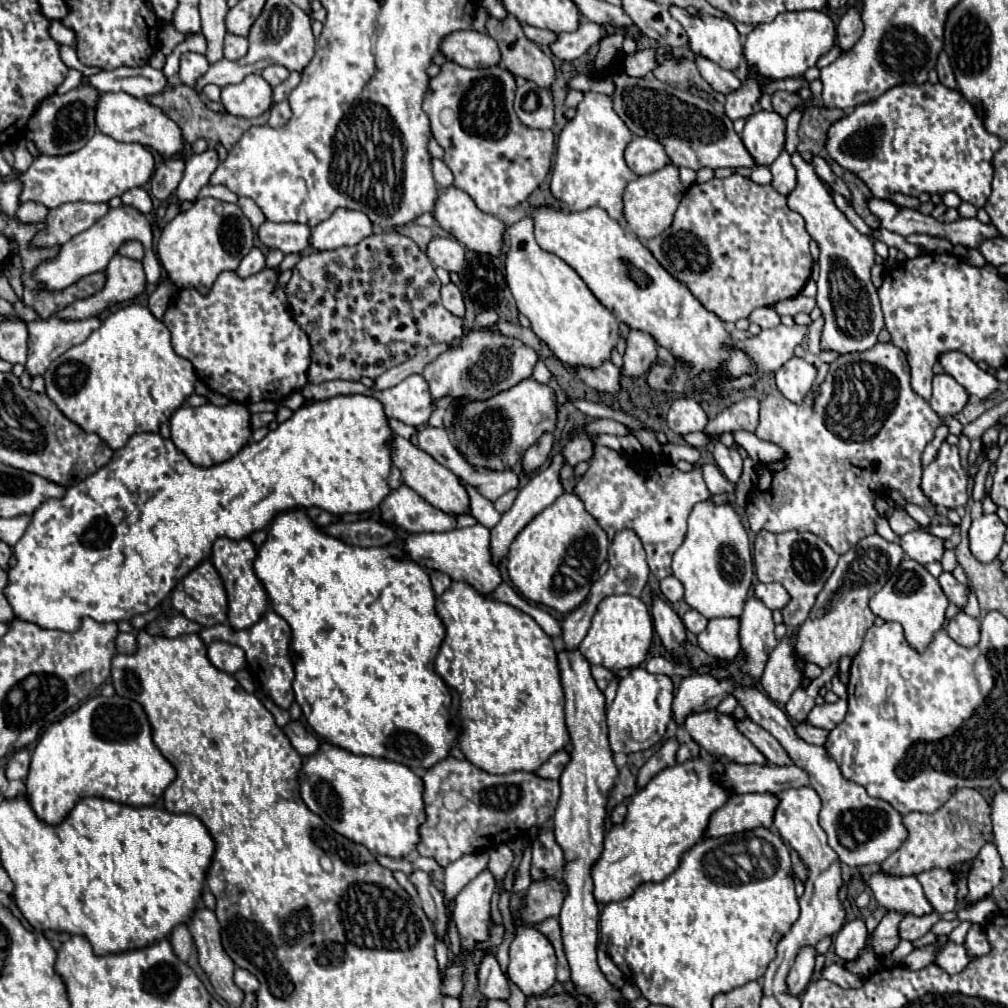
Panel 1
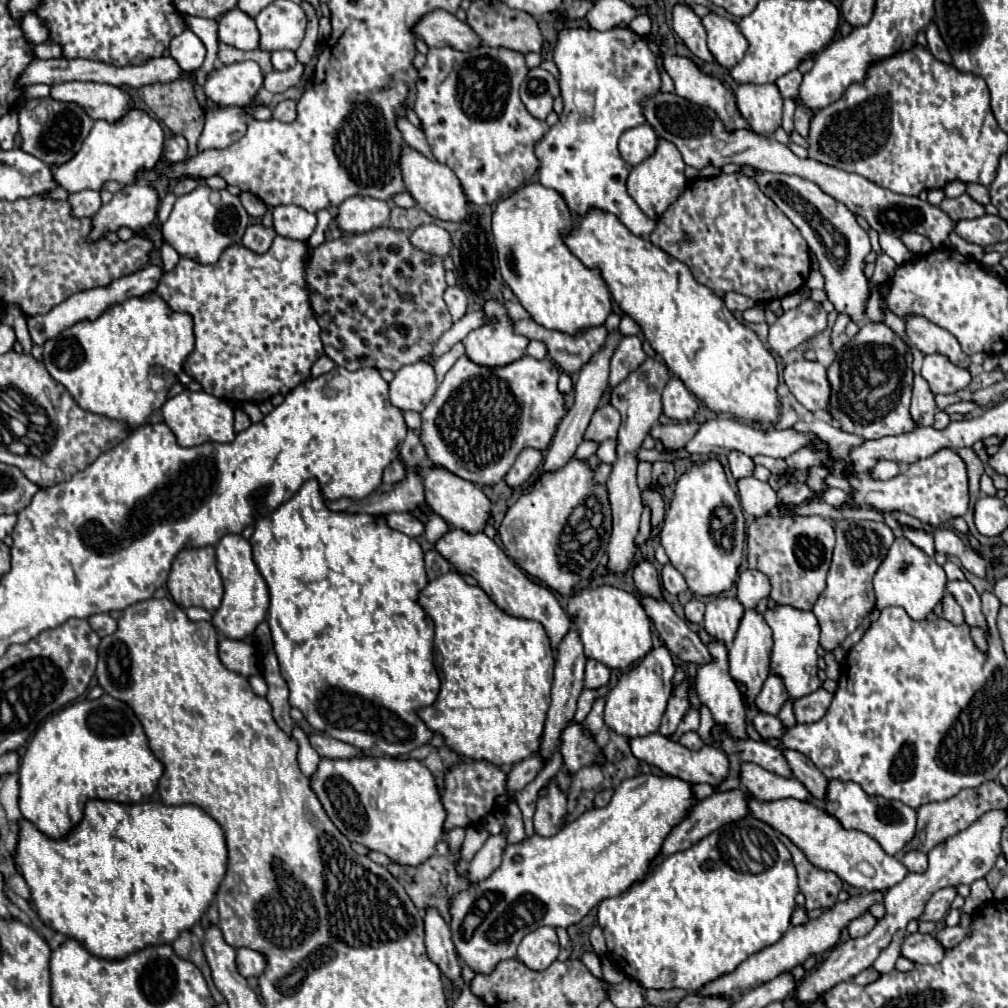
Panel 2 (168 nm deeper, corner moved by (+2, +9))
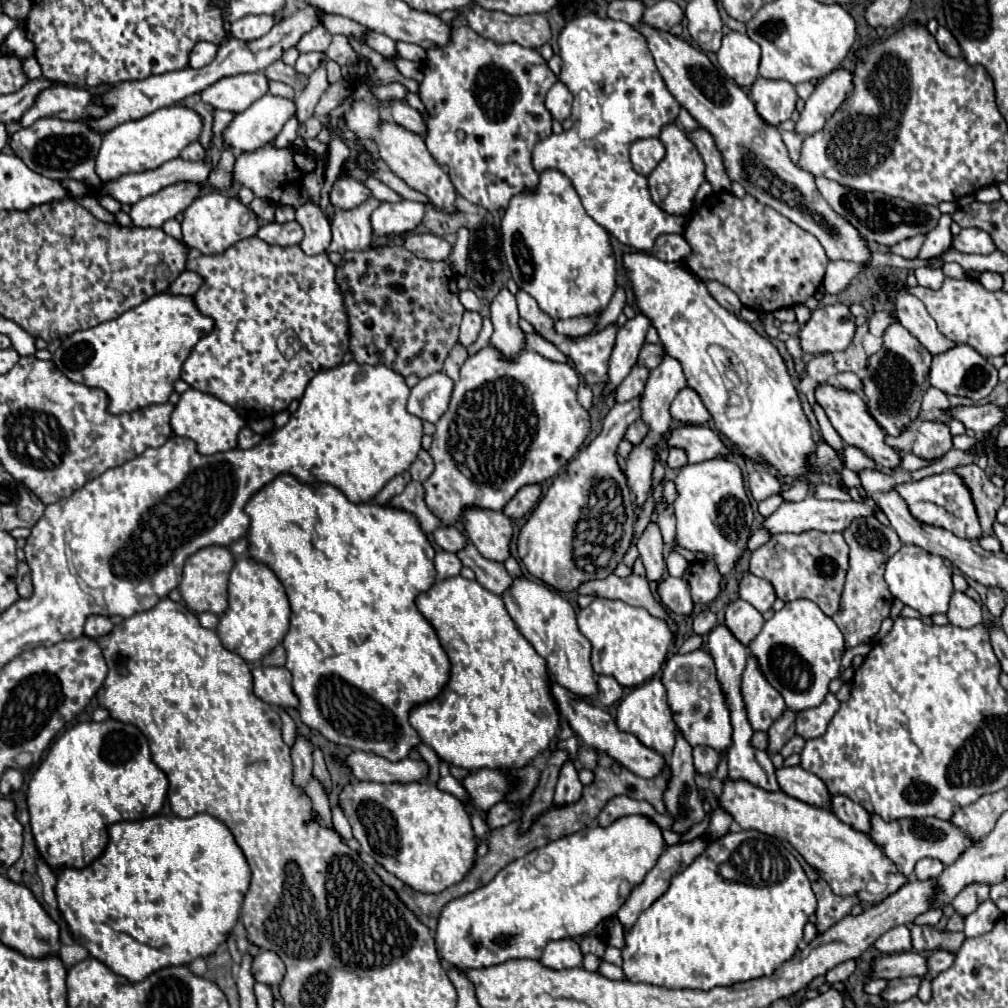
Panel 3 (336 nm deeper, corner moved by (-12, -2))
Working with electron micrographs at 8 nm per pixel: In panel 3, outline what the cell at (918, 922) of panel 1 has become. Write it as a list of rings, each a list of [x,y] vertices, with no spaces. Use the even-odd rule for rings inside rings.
[[[970,884],[968,888],[964,888],[964,892],[960,892],[954,900],[952,900],[952,908],[956,914],[960,916],[968,916],[972,914],[980,902],[988,900],[988,890],[990,886],[986,884]]]

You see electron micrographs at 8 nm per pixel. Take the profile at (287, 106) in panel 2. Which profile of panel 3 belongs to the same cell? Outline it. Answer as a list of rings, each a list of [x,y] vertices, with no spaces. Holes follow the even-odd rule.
[[[312,116],[312,118],[308,118],[306,122],[300,124],[300,128],[298,128],[298,136],[302,136],[304,140],[306,140],[306,138],[314,138],[314,136],[320,132],[320,128],[322,128],[320,120],[318,120],[316,116]]]

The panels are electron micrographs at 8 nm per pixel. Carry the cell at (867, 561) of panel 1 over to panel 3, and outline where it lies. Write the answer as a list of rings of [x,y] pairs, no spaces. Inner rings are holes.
[[[876,518],[854,520],[842,534],[850,546],[850,570],[840,600],[840,610],[832,616],[832,620],[844,634],[844,648],[850,650],[862,642],[870,642],[890,614],[894,598],[884,580],[884,566],[902,548],[902,542],[892,528],[880,524]]]

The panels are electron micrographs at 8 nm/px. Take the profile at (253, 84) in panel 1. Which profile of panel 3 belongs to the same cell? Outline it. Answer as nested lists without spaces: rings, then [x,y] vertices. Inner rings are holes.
[[[260,72],[228,76],[208,86],[200,96],[206,104],[228,112],[242,112],[252,102],[262,98],[268,92],[268,78]]]

